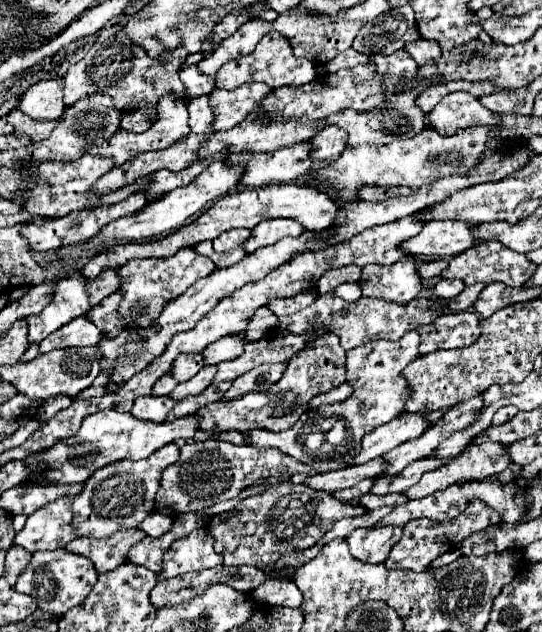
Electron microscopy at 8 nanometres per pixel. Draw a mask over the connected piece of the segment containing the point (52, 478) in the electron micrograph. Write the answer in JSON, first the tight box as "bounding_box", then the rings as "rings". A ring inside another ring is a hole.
{"bounding_box":[26,409,196,485],"rings":[[[110,409],[98,411],[94,415],[88,415],[82,421],[82,427],[74,437],[62,439],[50,449],[44,449],[38,455],[30,455],[26,459],[26,467],[30,471],[28,481],[36,485],[74,485],[84,483],[92,477],[92,473],[100,467],[106,467],[110,463],[122,461],[122,459],[146,459],[166,443],[172,443],[176,439],[190,441],[196,433],[196,417],[180,417],[172,423],[152,423],[152,421],[140,421],[132,417],[132,413],[116,413]],[[90,455],[90,465],[94,469],[82,469],[82,457]]]}

